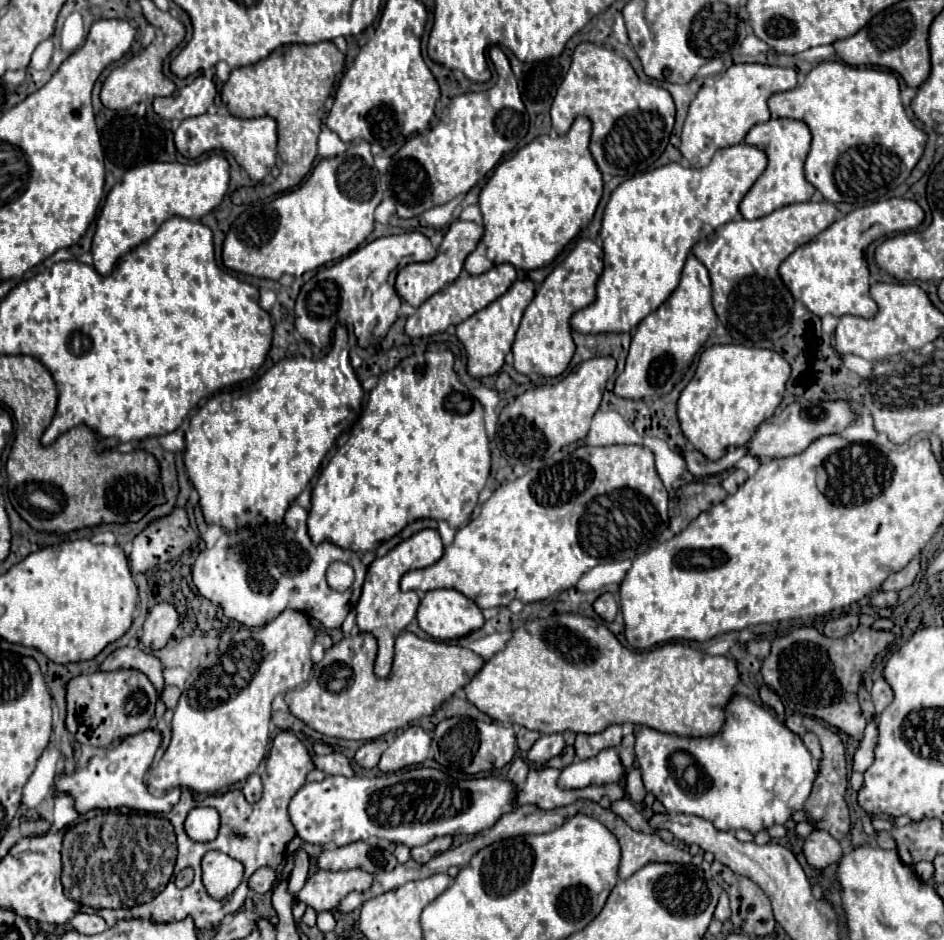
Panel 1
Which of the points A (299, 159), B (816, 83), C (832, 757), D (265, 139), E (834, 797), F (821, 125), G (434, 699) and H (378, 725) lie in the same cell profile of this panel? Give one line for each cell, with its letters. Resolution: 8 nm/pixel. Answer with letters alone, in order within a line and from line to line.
A
B F
C E
D
G H

